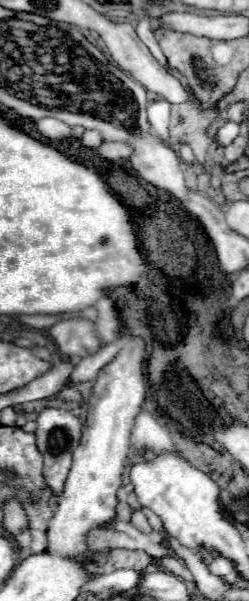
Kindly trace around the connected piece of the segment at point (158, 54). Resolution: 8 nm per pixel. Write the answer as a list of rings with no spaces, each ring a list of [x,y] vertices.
[[[141,18],[141,20],[137,22],[137,26],[135,26],[135,32],[137,32],[139,40],[141,40],[141,42],[151,50],[151,54],[157,58],[157,62],[163,64],[163,66],[167,66],[167,60],[165,60],[163,52],[159,50],[159,44],[157,44],[157,40],[155,40],[155,36],[153,36],[151,20],[149,20],[149,18]]]

